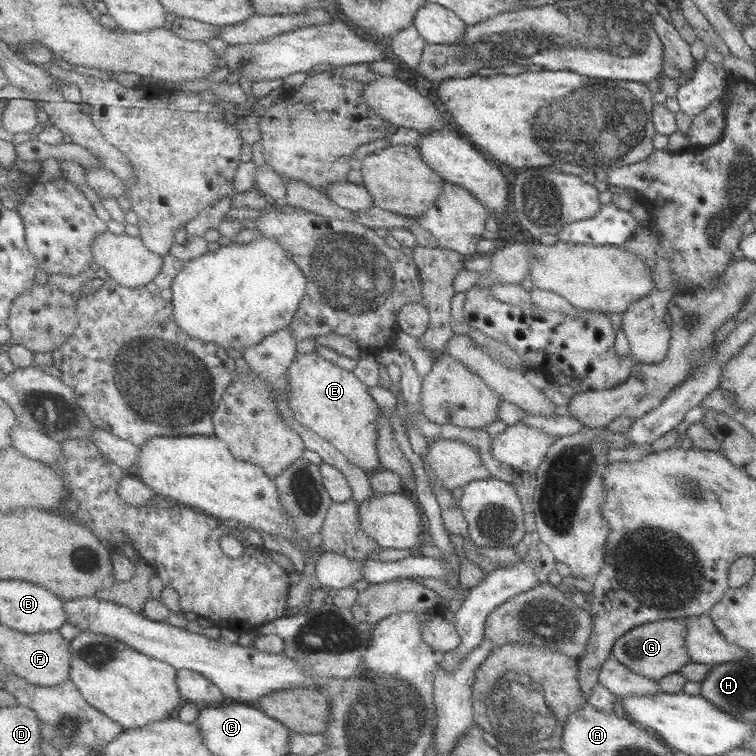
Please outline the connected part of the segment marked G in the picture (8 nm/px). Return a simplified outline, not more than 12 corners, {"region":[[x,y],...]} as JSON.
{"region":[[685,619],[644,622],[611,656],[659,680],[689,663]]}

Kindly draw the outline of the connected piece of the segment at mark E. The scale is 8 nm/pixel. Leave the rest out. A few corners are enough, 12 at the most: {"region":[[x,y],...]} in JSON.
{"region":[[316,352],[290,366],[290,407],[370,474],[383,408]]}

